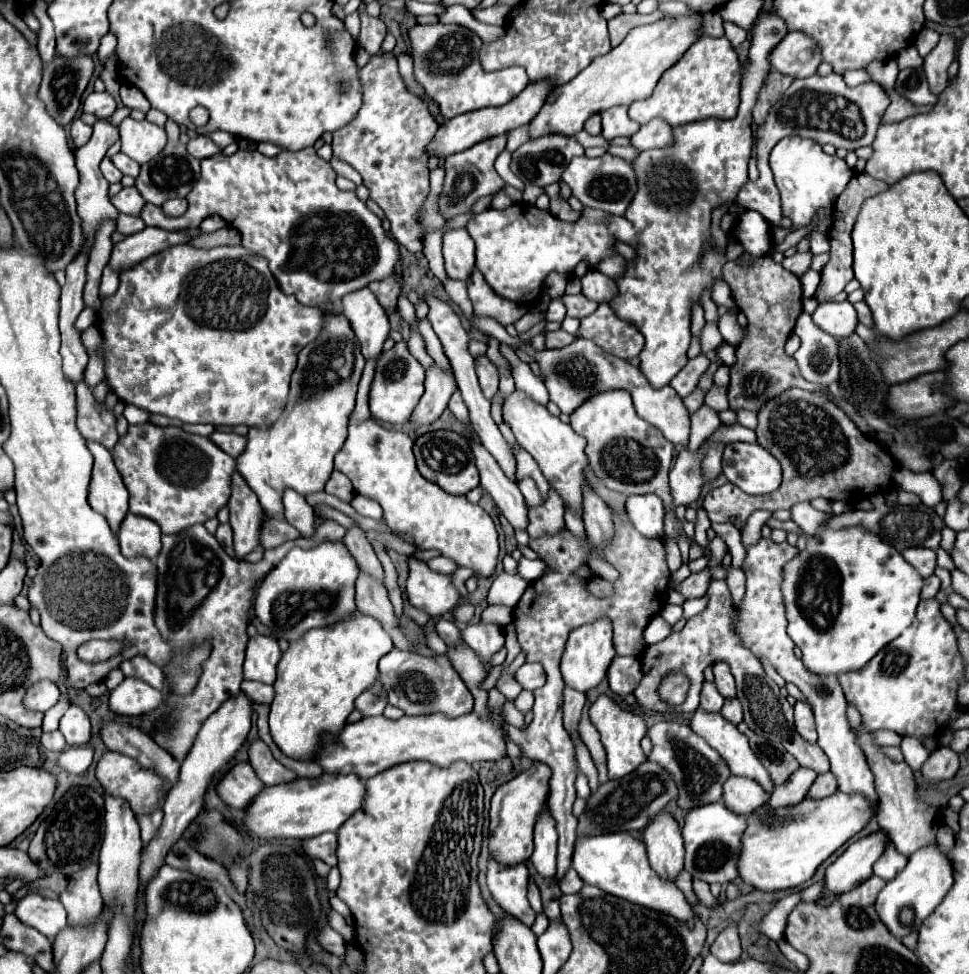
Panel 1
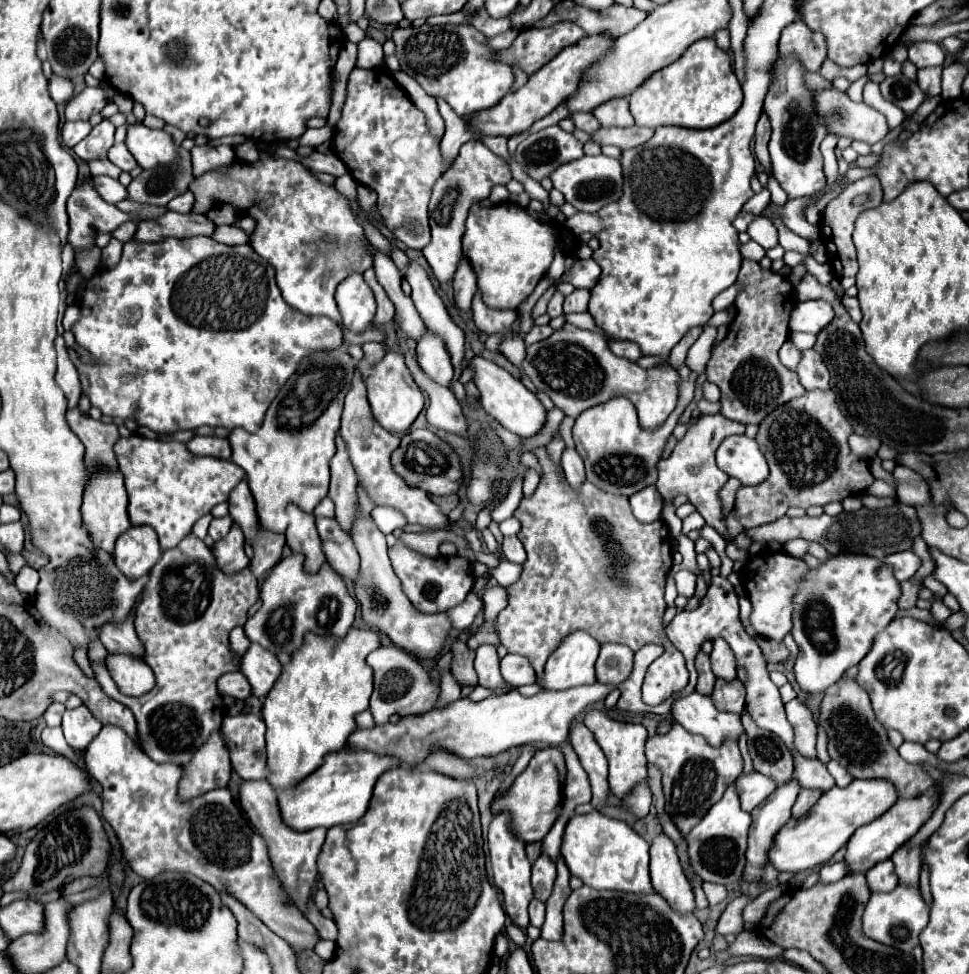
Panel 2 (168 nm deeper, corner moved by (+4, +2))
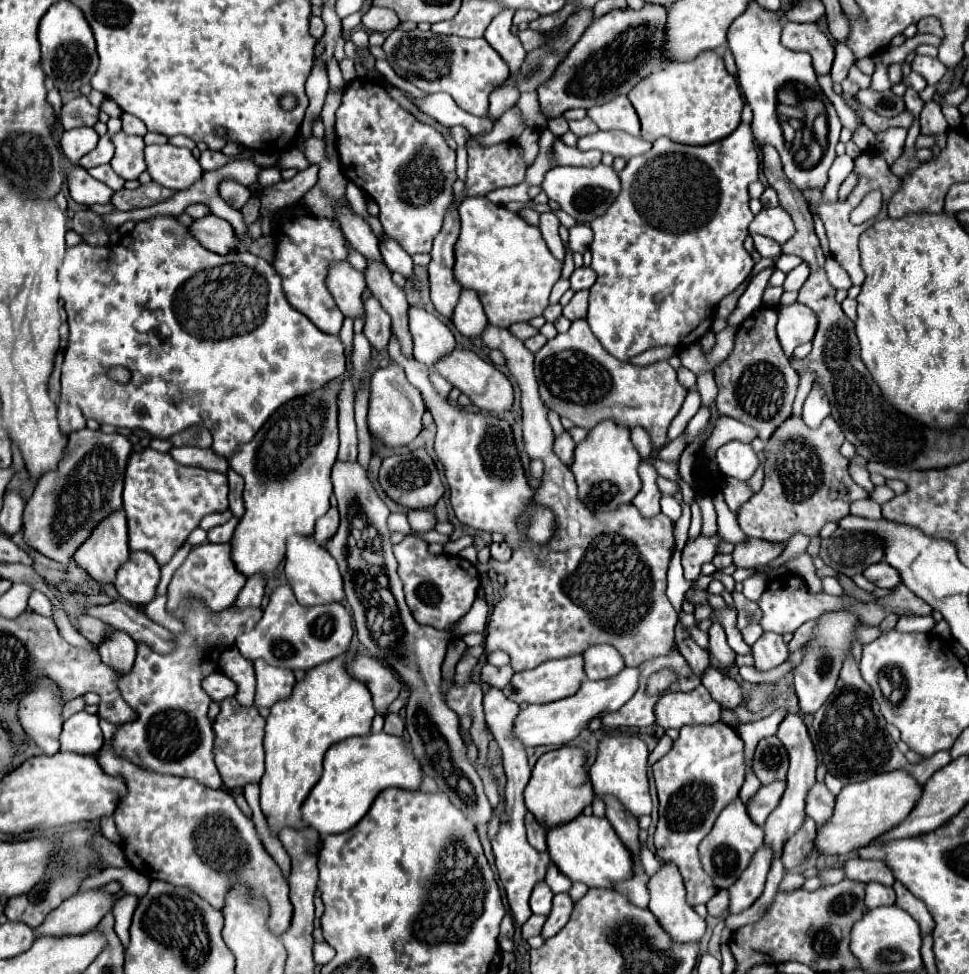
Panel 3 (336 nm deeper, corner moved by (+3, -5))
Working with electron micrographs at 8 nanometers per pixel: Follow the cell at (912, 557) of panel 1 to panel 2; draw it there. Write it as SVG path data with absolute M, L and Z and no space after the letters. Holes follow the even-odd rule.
M902 551L902 553L894 553L894 555L886 557L886 563L894 567L894 575L900 581L906 581L906 579L914 577L914 573L918 571L922 561L914 551Z

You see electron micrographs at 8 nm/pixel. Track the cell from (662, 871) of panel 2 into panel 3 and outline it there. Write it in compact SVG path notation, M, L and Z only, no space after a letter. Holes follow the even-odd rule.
M663 864L661 870L649 880L649 892L651 892L651 902L649 910L655 914L659 920L661 928L667 930L667 934L679 942L679 944L689 944L689 942L699 942L705 934L705 920L685 902L685 886L675 870L673 864Z

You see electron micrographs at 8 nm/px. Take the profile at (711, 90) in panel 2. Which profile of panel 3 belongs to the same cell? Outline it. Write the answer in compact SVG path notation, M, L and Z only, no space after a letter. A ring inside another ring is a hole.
M707 50L687 62L671 62L663 70L653 72L651 76L643 78L627 94L627 98L631 100L633 108L637 110L639 120L641 120L641 138L643 140L653 142L661 136L667 136L669 140L673 140L677 144L681 142L681 144L689 144L689 146L703 146L703 144L711 144L711 142L717 142L717 140L729 136L739 126L741 112L745 106L735 76L731 76L725 70L723 58L711 50Z

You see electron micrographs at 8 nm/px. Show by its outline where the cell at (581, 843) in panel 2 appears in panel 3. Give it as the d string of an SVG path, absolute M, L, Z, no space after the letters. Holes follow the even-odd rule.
M579 814L575 820L547 830L547 852L551 862L573 882L583 882L589 888L611 888L613 882L633 876L631 852L623 846L607 818Z

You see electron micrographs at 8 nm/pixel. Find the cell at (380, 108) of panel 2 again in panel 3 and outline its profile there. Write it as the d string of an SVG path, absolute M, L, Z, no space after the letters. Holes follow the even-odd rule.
M359 76L347 84L343 102L337 108L335 130L335 146L341 160L341 170L347 180L351 180L379 204L379 220L383 224L385 234L395 238L411 256L431 252L433 238L443 226L445 210L453 202L453 182L457 180L455 150L447 146L445 138L433 126L417 122L387 94L381 84L377 84L377 80L365 76Z

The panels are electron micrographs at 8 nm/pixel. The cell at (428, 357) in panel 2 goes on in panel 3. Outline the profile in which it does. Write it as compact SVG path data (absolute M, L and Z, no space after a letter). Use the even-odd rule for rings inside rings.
M409 306L409 332L415 340L413 356L427 366L433 366L439 358L455 348L453 332L433 314L421 306Z

